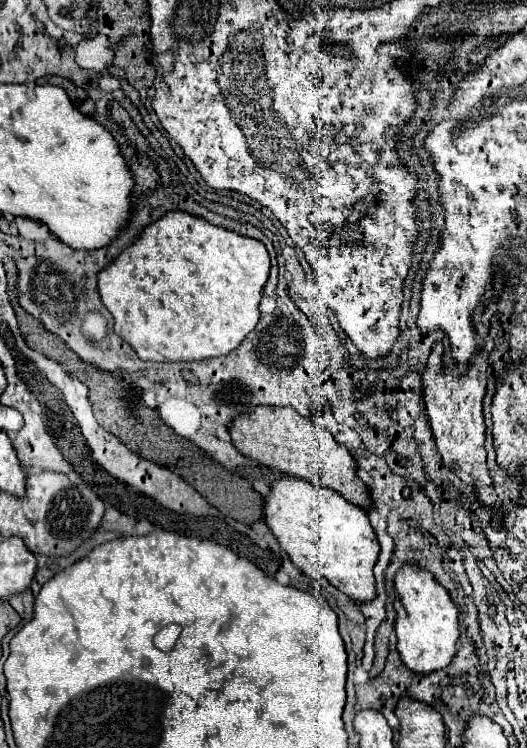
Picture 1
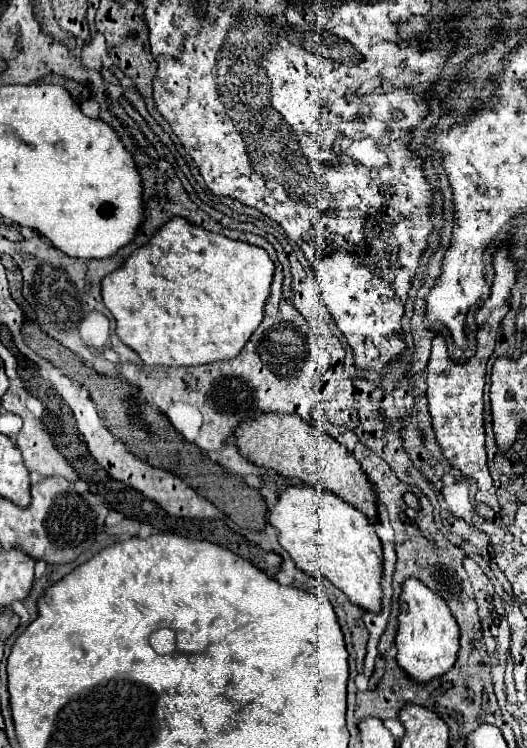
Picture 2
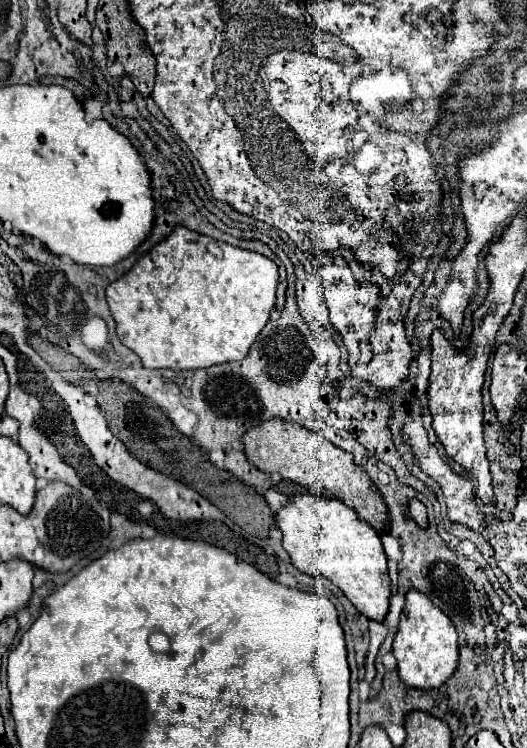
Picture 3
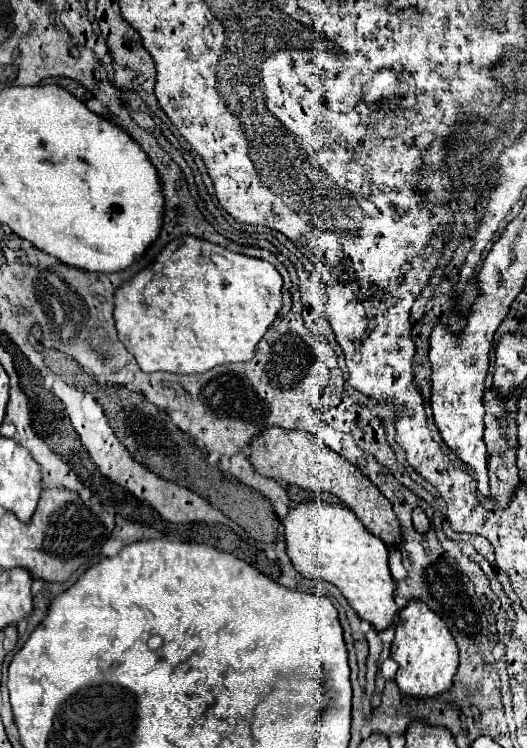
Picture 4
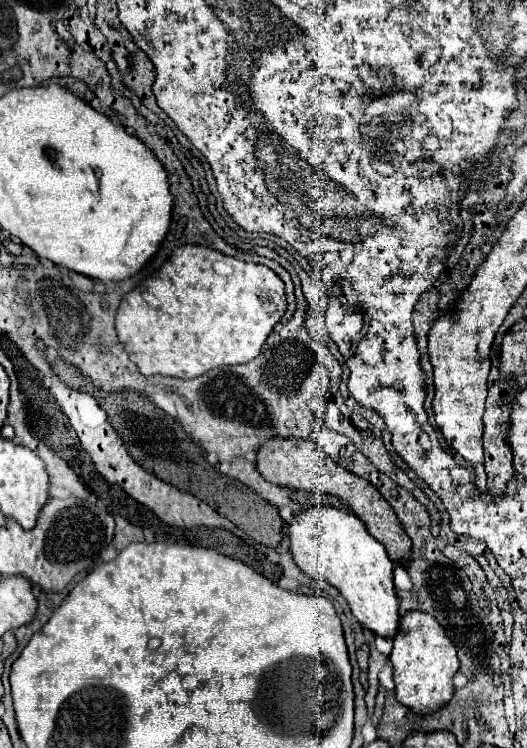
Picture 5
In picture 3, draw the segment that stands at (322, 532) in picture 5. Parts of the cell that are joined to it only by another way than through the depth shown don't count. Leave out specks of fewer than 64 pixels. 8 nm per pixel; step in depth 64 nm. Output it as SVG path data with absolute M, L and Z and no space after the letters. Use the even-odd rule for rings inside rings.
M310 494L294 496L290 504L286 504L274 518L276 518L276 526L284 534L282 546L288 552L292 564L300 572L310 576L320 576L336 584L362 616L376 622L386 618L390 610L390 576L386 568L386 554L382 548L382 540L378 532L370 528L370 524L364 524L352 508L348 508L344 502L336 498L316 498Z

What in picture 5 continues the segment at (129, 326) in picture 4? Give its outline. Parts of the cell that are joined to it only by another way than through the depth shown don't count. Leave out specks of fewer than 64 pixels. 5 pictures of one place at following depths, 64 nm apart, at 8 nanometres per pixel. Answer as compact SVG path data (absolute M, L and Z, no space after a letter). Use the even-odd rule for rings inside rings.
M186 244L172 252L158 274L146 278L136 290L124 296L116 314L116 332L142 376L160 374L190 380L216 366L246 364L254 360L284 312L284 282L270 268L248 264L204 246Z

